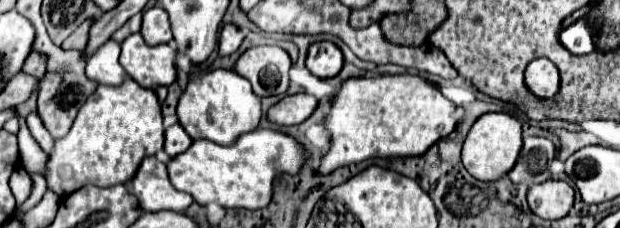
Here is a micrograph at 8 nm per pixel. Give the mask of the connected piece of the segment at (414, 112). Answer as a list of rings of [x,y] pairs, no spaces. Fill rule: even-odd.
[[[398,73],[380,77],[354,77],[342,83],[332,109],[324,121],[332,133],[332,147],[322,157],[318,173],[328,175],[338,167],[360,163],[370,157],[418,157],[440,139],[448,137],[460,123],[456,105],[446,99],[434,83],[420,75]]]

